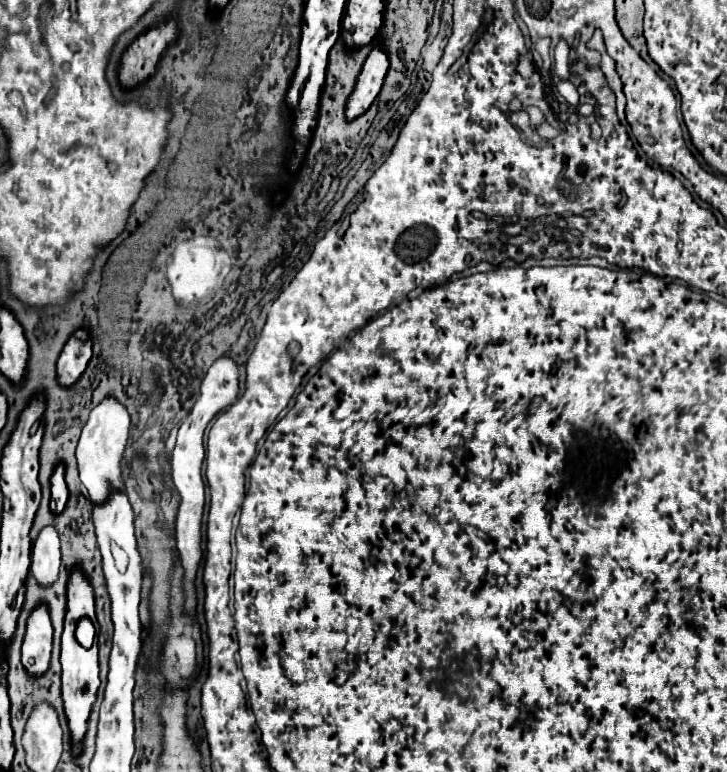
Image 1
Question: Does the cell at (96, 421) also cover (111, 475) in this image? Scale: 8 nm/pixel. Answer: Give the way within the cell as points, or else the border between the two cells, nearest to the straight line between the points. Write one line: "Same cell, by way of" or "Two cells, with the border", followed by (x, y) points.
Same cell, by way of (100, 448)

